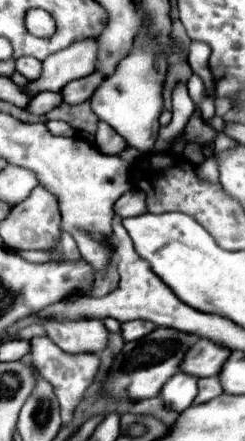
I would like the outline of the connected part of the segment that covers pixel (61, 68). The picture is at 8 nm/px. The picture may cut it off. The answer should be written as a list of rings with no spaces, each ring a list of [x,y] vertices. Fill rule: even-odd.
[[[85,40],[75,42],[67,50],[55,52],[43,60],[41,76],[31,80],[21,90],[27,96],[37,96],[39,92],[59,92],[69,80],[83,78],[93,72],[93,64],[97,58],[97,42]]]

